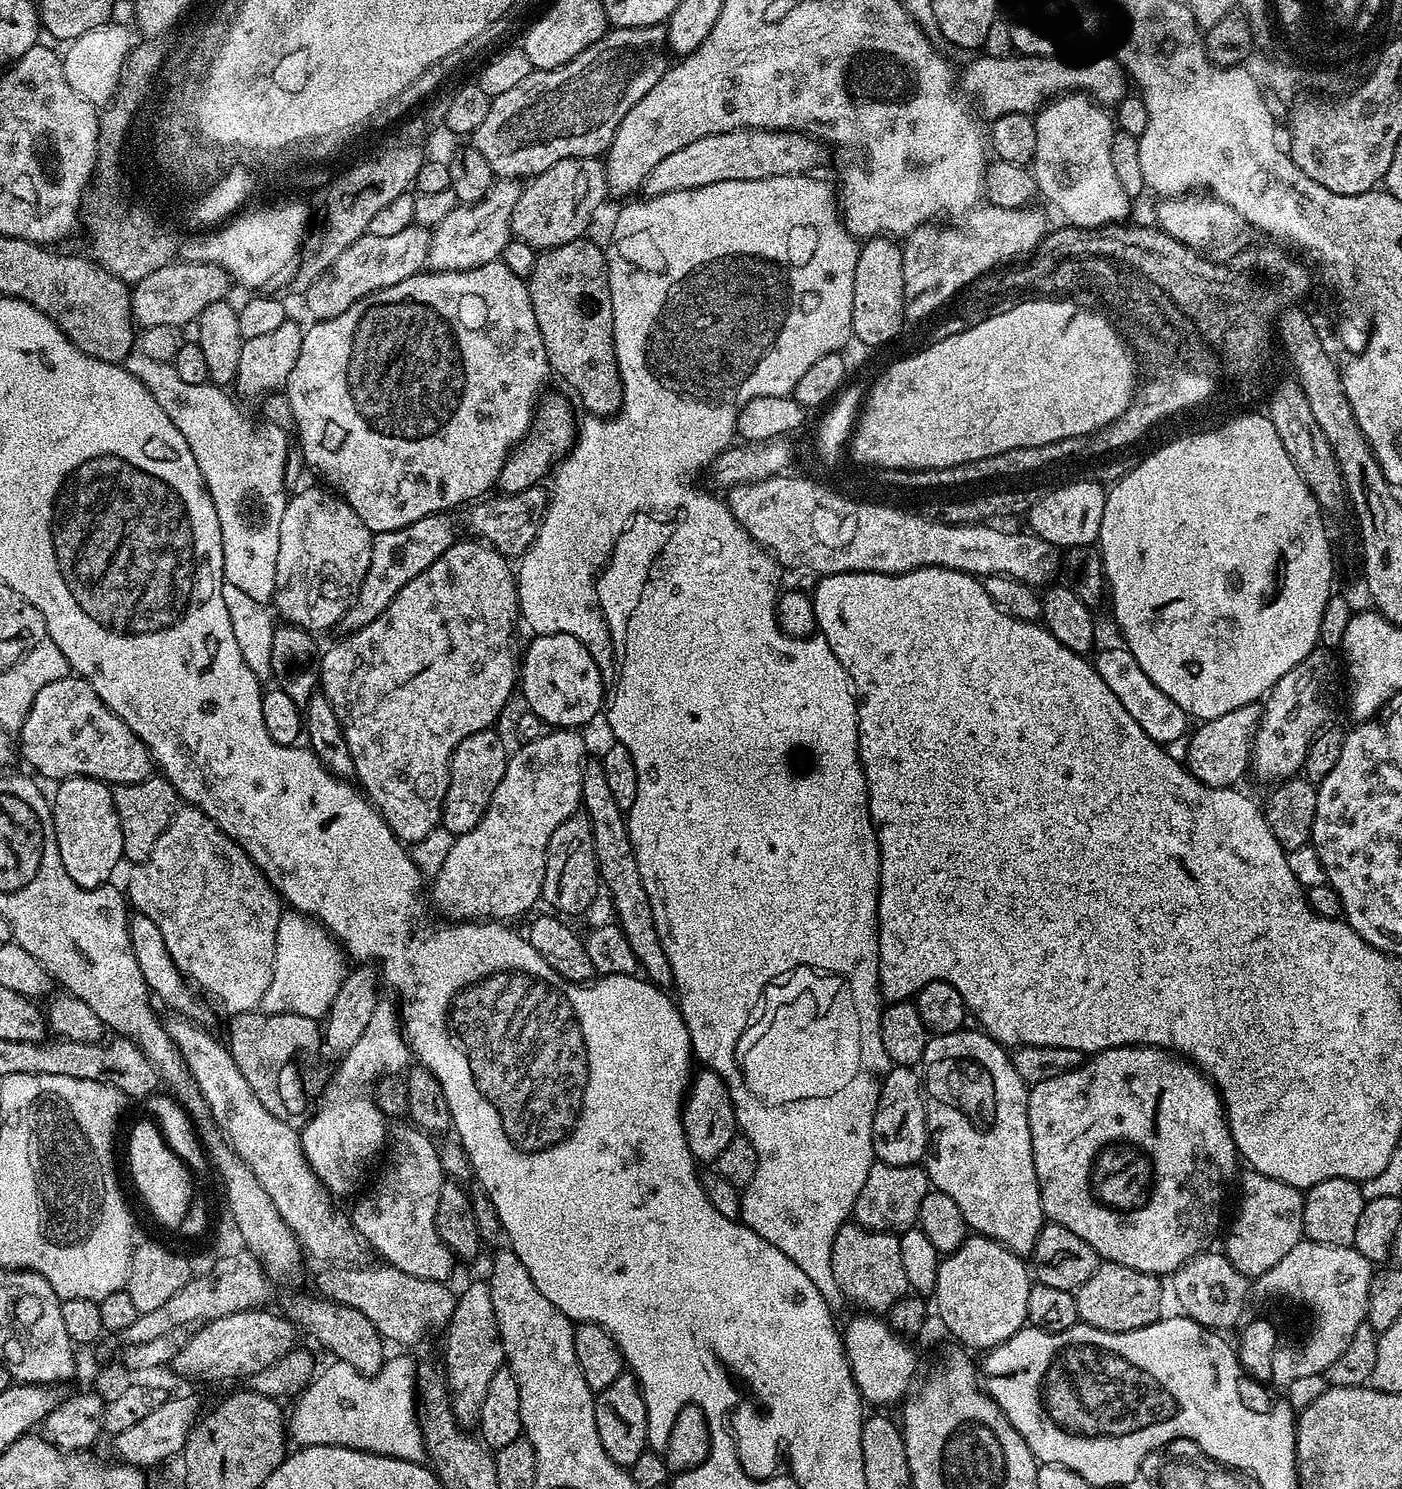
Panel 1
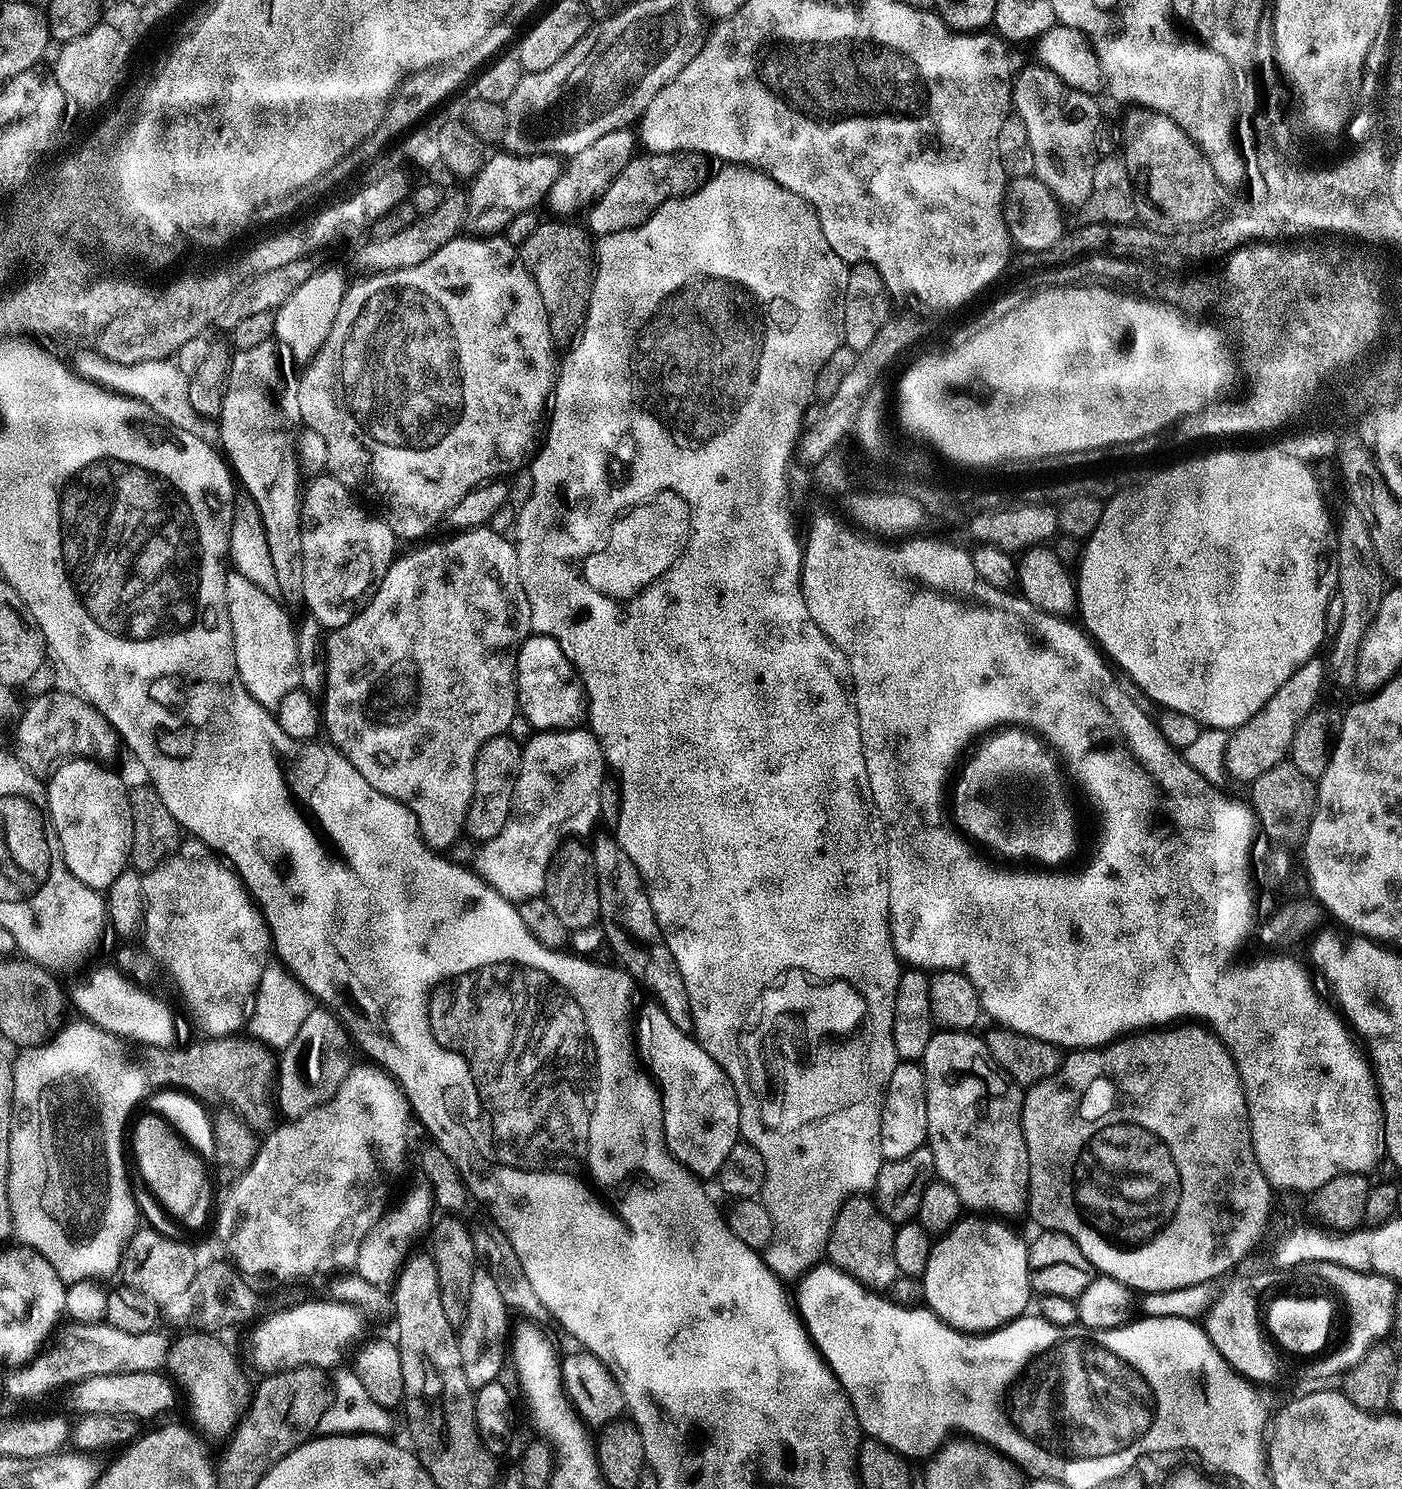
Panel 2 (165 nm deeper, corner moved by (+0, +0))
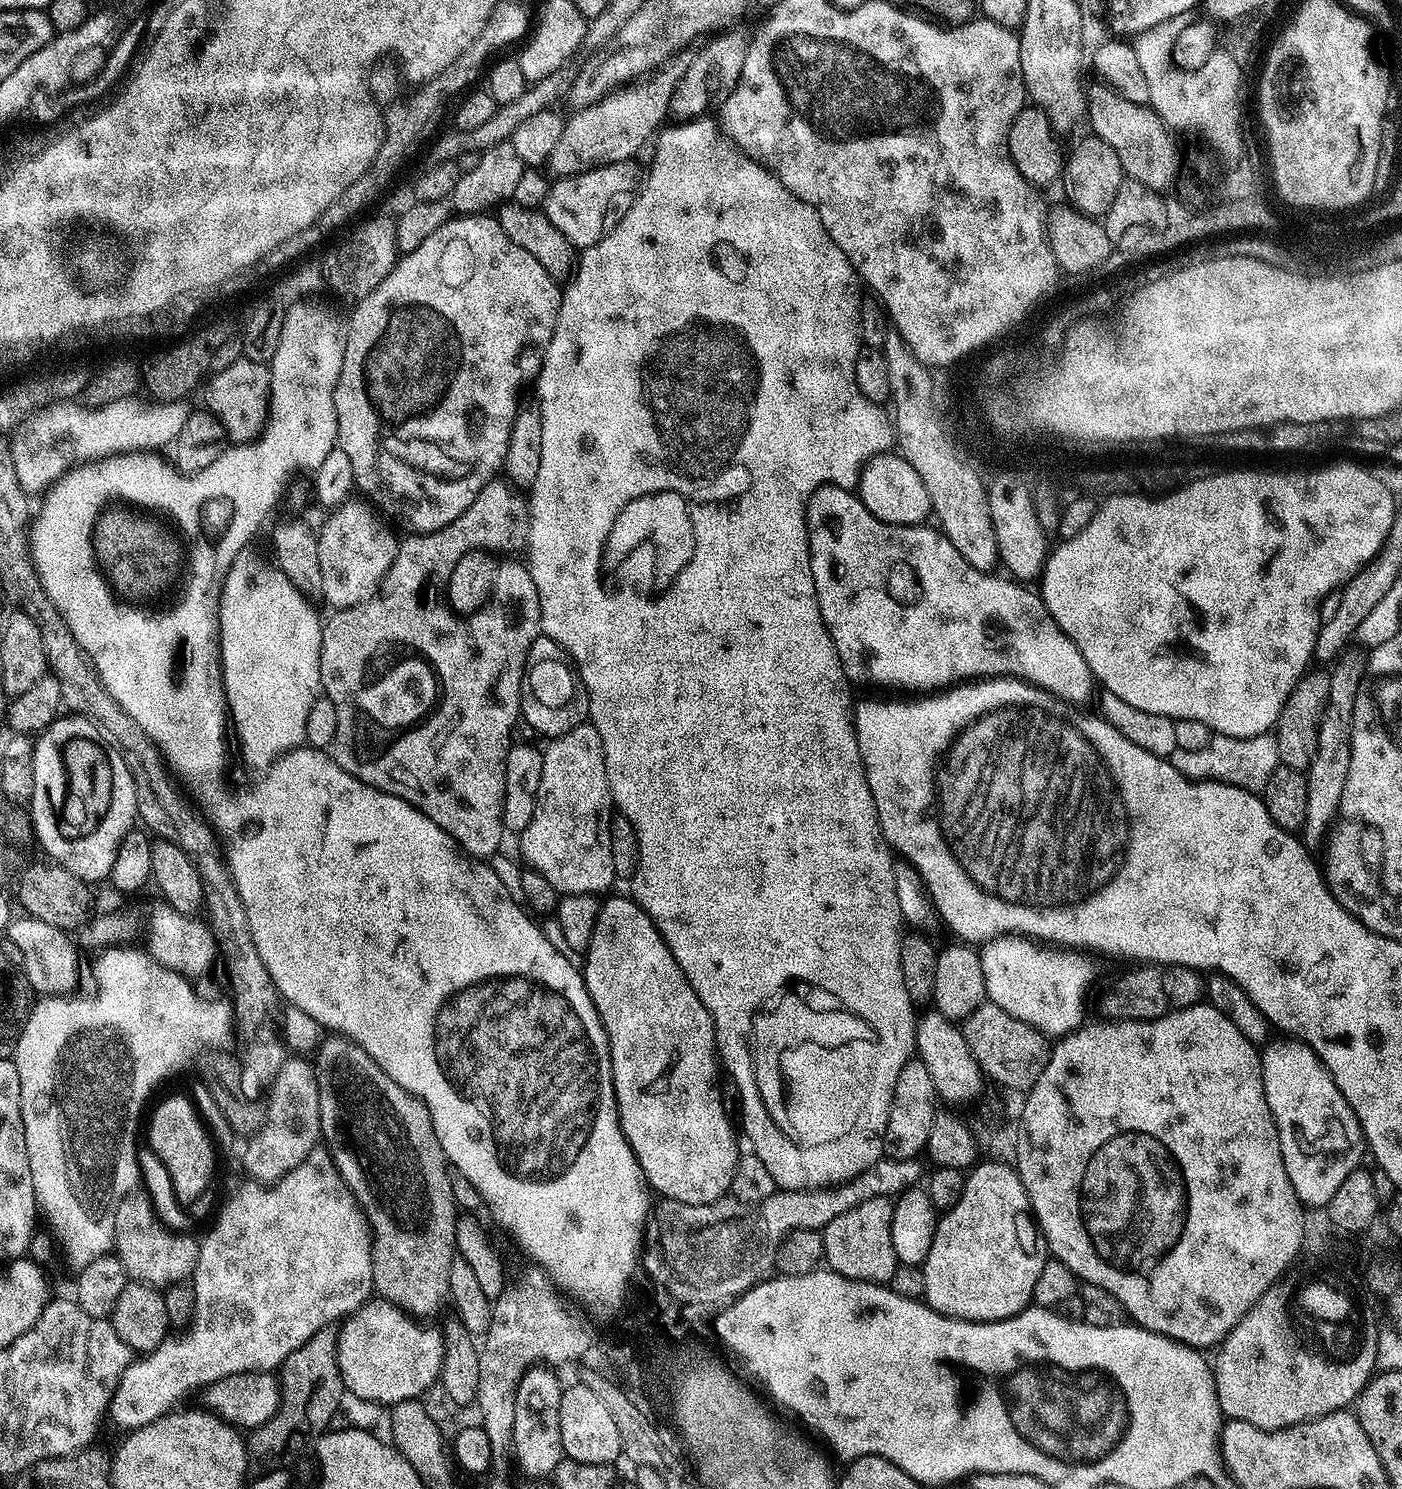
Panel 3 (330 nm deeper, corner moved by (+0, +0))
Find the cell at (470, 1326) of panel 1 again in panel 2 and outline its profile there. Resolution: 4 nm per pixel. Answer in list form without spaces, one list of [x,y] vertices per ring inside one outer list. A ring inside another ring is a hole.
[[[477,1266],[474,1270],[474,1279],[470,1286],[470,1310],[468,1311],[466,1322],[462,1331],[459,1333],[460,1353],[462,1354],[462,1374],[466,1374],[466,1382],[474,1390],[486,1386],[487,1384],[497,1383],[500,1367],[506,1360],[506,1345],[510,1340],[510,1328],[508,1332],[508,1317],[510,1311],[506,1302],[502,1302],[502,1297],[498,1294],[497,1284],[491,1278],[488,1270],[484,1266]]]

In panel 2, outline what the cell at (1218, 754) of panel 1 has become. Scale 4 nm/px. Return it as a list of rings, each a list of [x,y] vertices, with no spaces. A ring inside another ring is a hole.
[[[1323,659],[1307,660],[1286,682],[1282,682],[1280,689],[1250,718],[1242,727],[1235,729],[1228,737],[1226,751],[1226,770],[1238,780],[1251,782],[1258,778],[1258,774],[1266,774],[1270,766],[1278,766],[1292,751],[1294,730],[1301,715],[1313,711],[1317,707],[1316,699],[1320,696],[1320,687],[1326,684],[1326,664]]]

